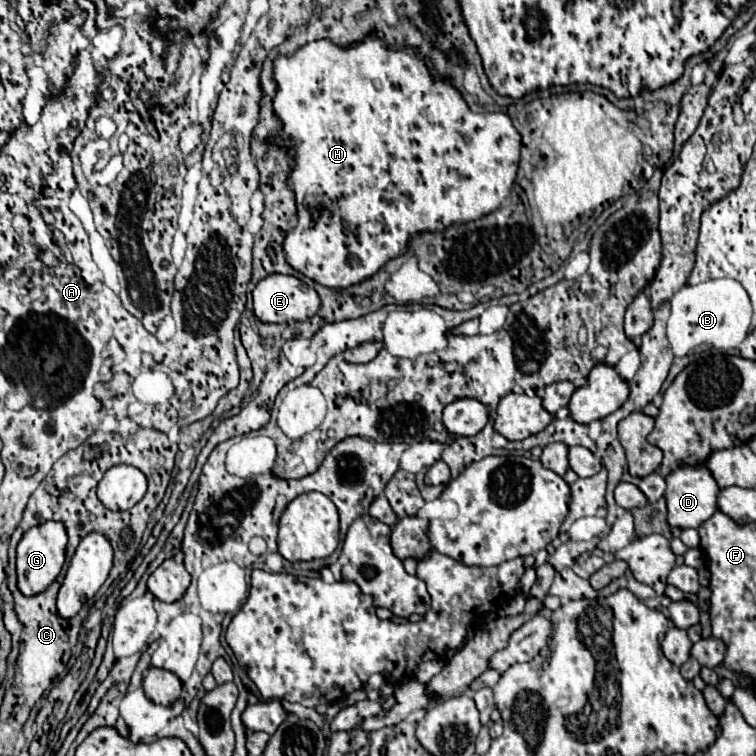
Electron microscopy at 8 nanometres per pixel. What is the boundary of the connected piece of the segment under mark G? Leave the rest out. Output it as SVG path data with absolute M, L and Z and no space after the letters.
M46 521L24 533L16 549L16 575L18 575L18 589L22 591L22 595L30 597L46 591L46 587L58 577L66 561L66 543L68 543L66 529L58 521Z

